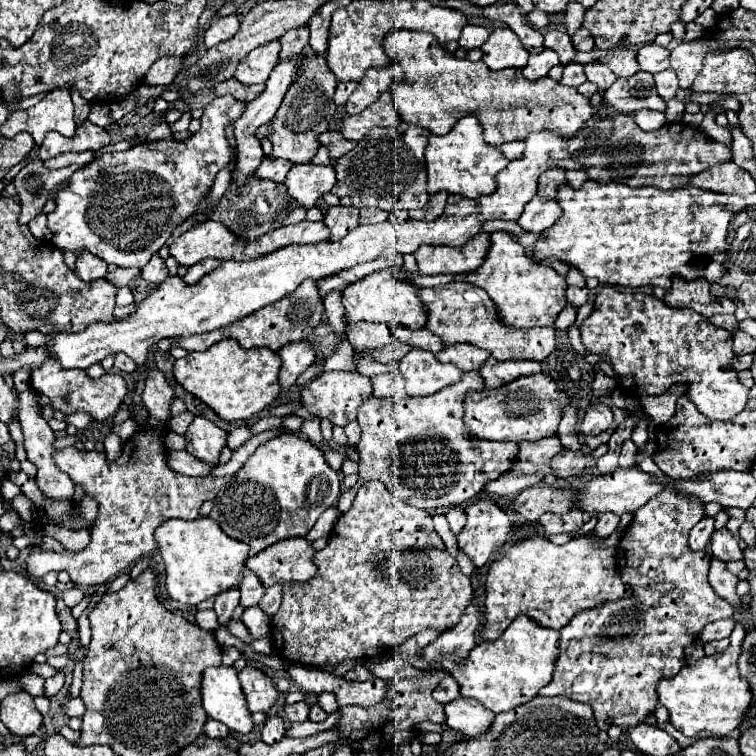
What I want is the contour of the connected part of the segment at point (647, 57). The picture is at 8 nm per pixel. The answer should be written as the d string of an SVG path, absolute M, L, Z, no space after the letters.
M648 44L638 50L636 60L638 60L640 70L656 74L656 72L662 72L668 68L668 56L670 56L670 50L660 48L656 44Z

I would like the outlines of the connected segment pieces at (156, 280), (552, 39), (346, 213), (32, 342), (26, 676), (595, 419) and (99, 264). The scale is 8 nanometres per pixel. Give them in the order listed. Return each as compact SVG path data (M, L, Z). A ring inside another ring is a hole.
M154 254L150 258L150 262L142 268L142 278L146 282L150 282L150 284L160 284L160 282L164 282L168 278L168 268L166 268L164 260L158 254Z
M548 30L544 34L544 46L558 52L562 64L566 66L572 58L574 58L574 46L572 46L572 40L566 32L562 30Z
M330 206L324 212L322 220L330 228L330 240L342 240L352 228L358 226L358 210L354 206Z
M26 332L24 336L26 336L28 346L44 346L44 344L50 346L52 340L51 335L36 334L36 332Z
M24 672L16 680L22 686L22 690L26 690L28 694L32 694L32 696L44 694L44 678L40 678L40 676L32 674L32 672Z
M592 404L580 422L580 434L600 434L612 426L612 420L612 410L606 404Z
M80 250L78 258L76 258L74 272L80 280L90 282L94 278L104 278L108 274L108 264L102 258L92 256L88 250Z

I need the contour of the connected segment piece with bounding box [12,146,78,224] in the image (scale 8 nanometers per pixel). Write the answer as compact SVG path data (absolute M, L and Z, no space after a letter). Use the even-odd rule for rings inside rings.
M38 146L30 150L30 154L24 158L22 164L24 166L20 168L20 172L12 178L12 184L18 190L18 198L22 206L18 222L28 224L36 214L42 212L42 206L52 196L52 192L64 186L78 168L70 166L70 168L62 168L56 172L48 170L38 158Z

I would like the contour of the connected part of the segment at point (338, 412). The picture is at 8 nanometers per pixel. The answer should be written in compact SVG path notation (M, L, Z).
M322 372L320 376L312 378L304 388L302 388L302 406L318 416L326 418L332 422L332 426L346 426L352 420L356 420L356 410L358 406L372 396L372 384L368 376L362 376L360 372Z

